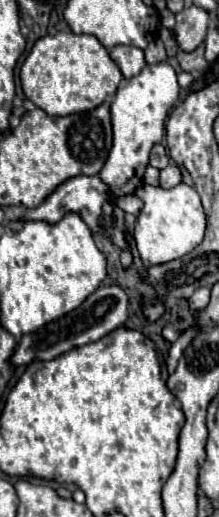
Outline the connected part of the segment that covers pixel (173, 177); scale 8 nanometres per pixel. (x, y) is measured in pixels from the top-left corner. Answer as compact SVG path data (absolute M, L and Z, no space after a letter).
M170 164L164 170L160 170L160 186L162 188L172 188L172 186L176 186L180 182L182 182L182 170L180 170L180 166Z

